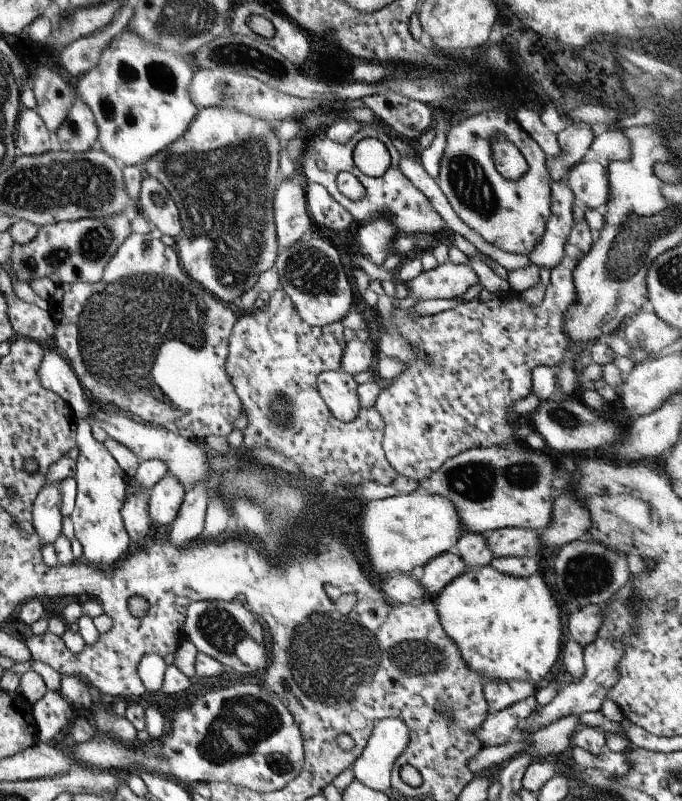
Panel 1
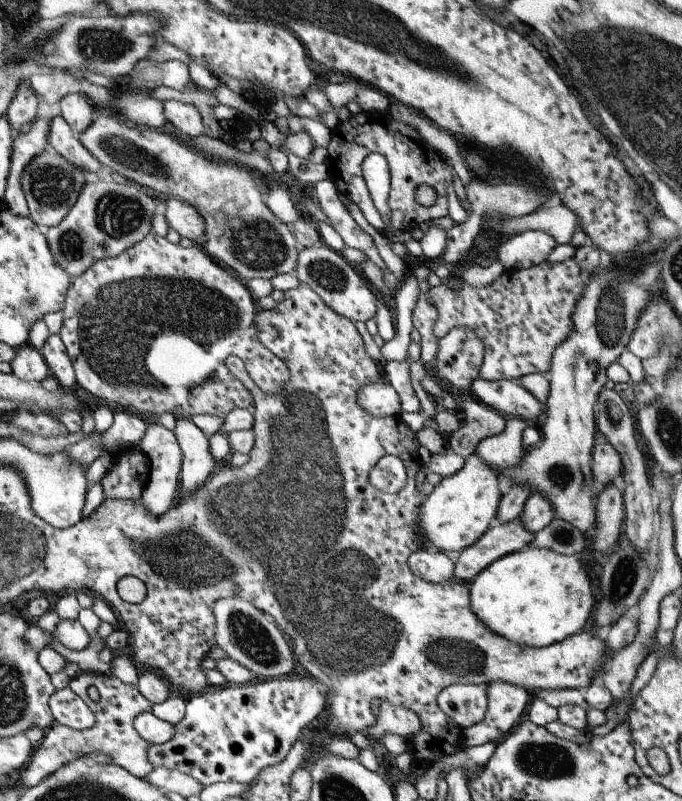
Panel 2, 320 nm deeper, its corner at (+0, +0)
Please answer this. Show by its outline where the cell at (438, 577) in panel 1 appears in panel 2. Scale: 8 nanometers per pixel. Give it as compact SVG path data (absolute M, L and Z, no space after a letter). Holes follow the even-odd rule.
M519 518L504 523L492 523L471 546L457 554L453 578L469 582L494 560L527 547L534 536Z

